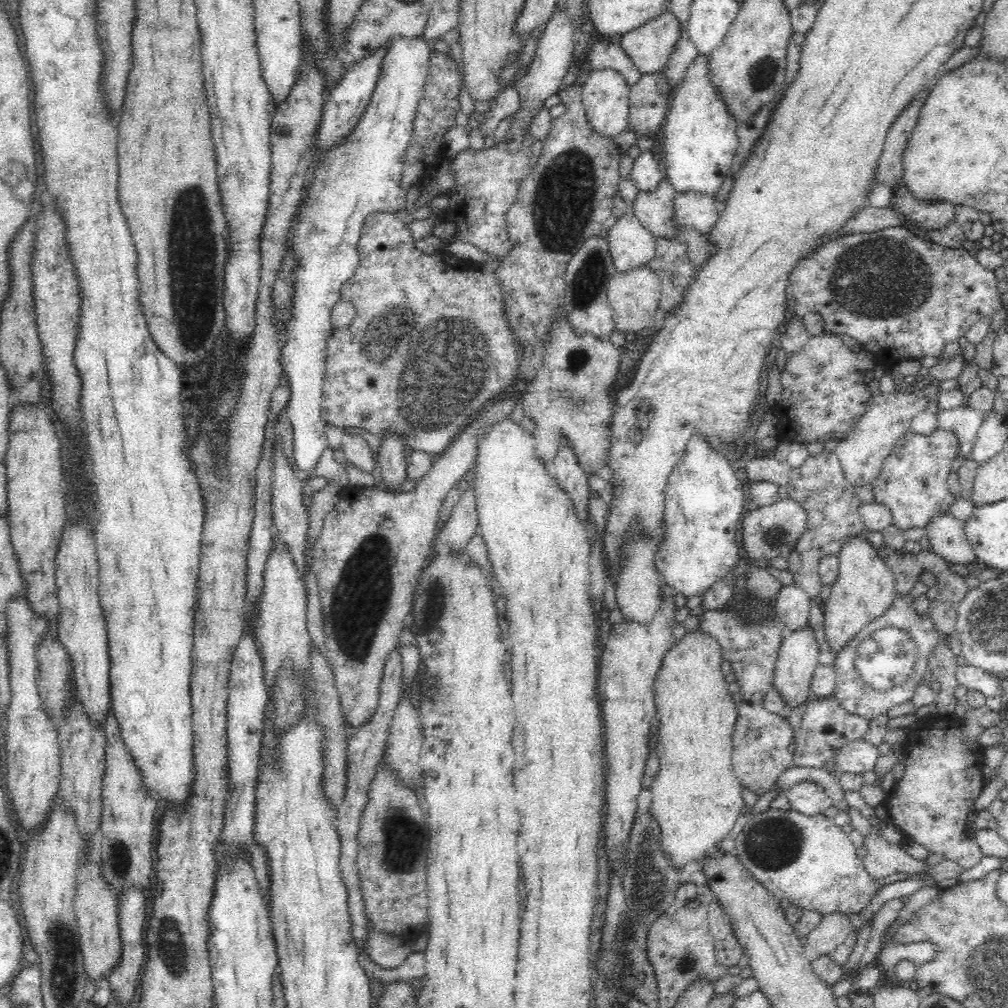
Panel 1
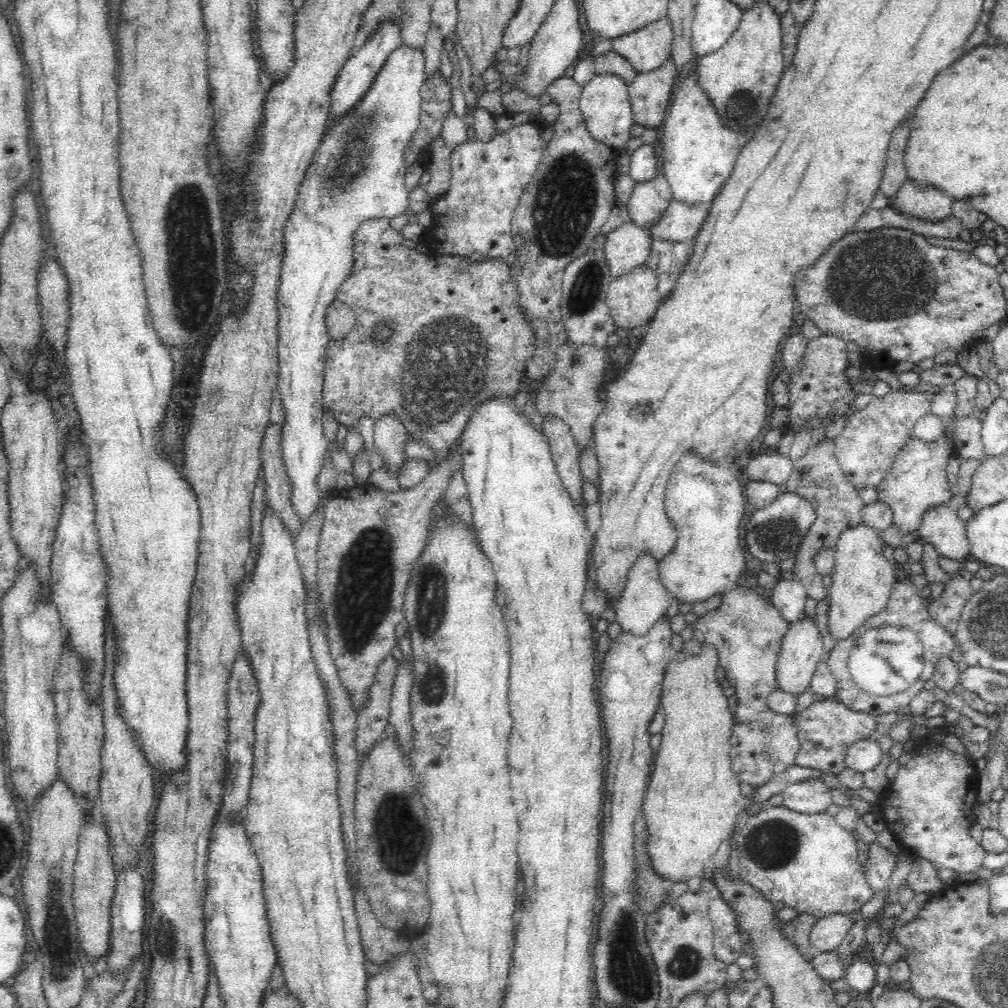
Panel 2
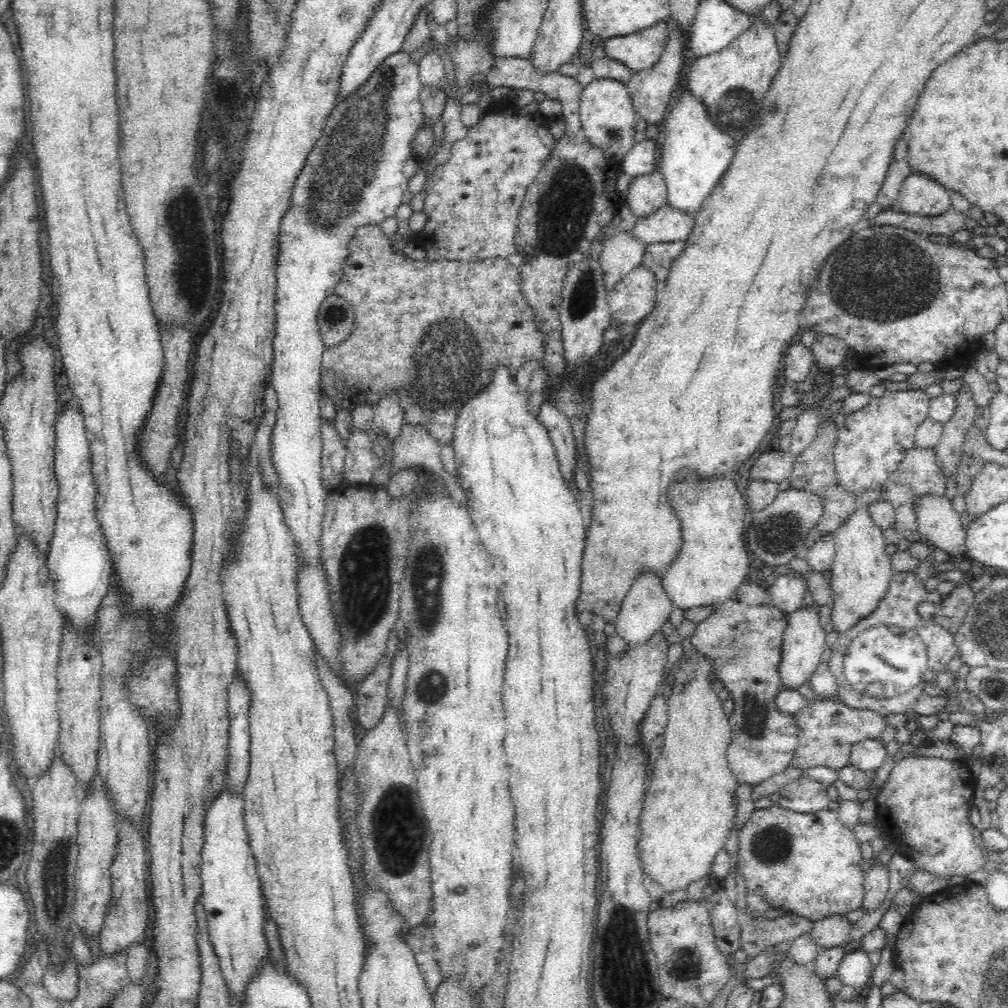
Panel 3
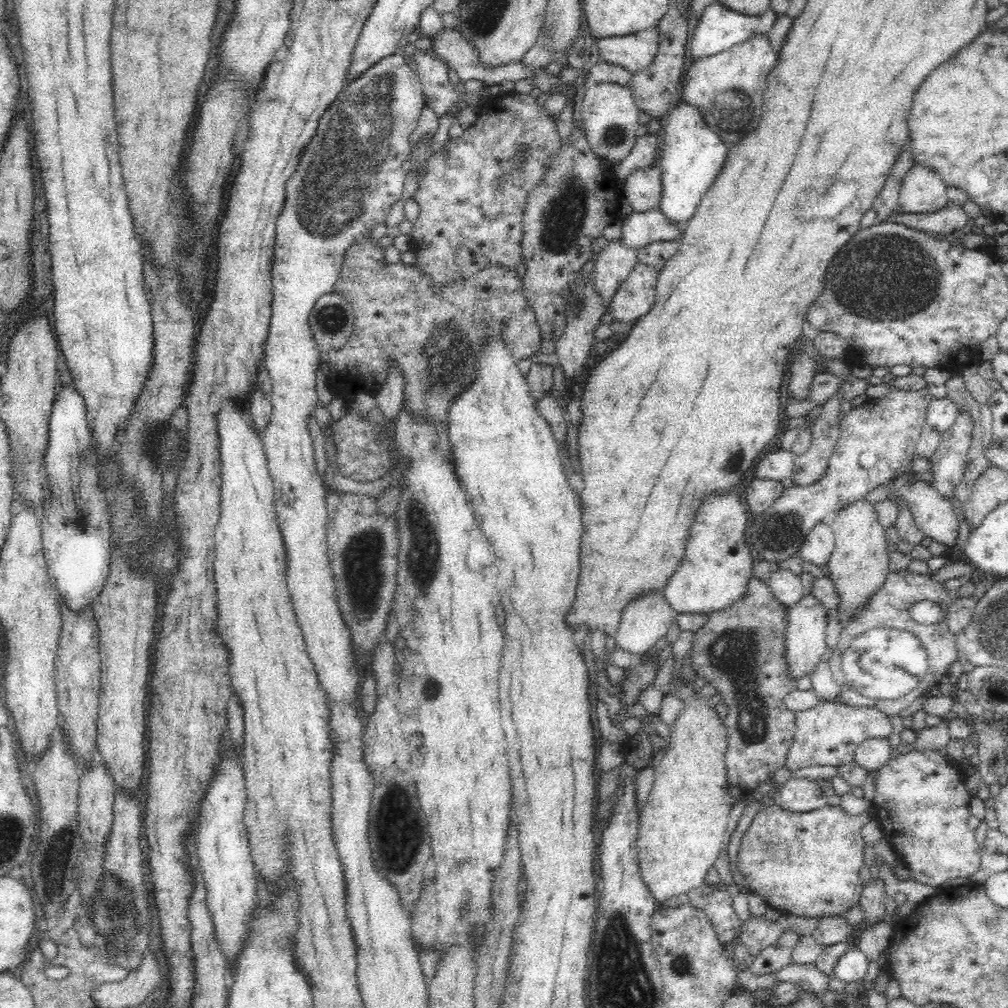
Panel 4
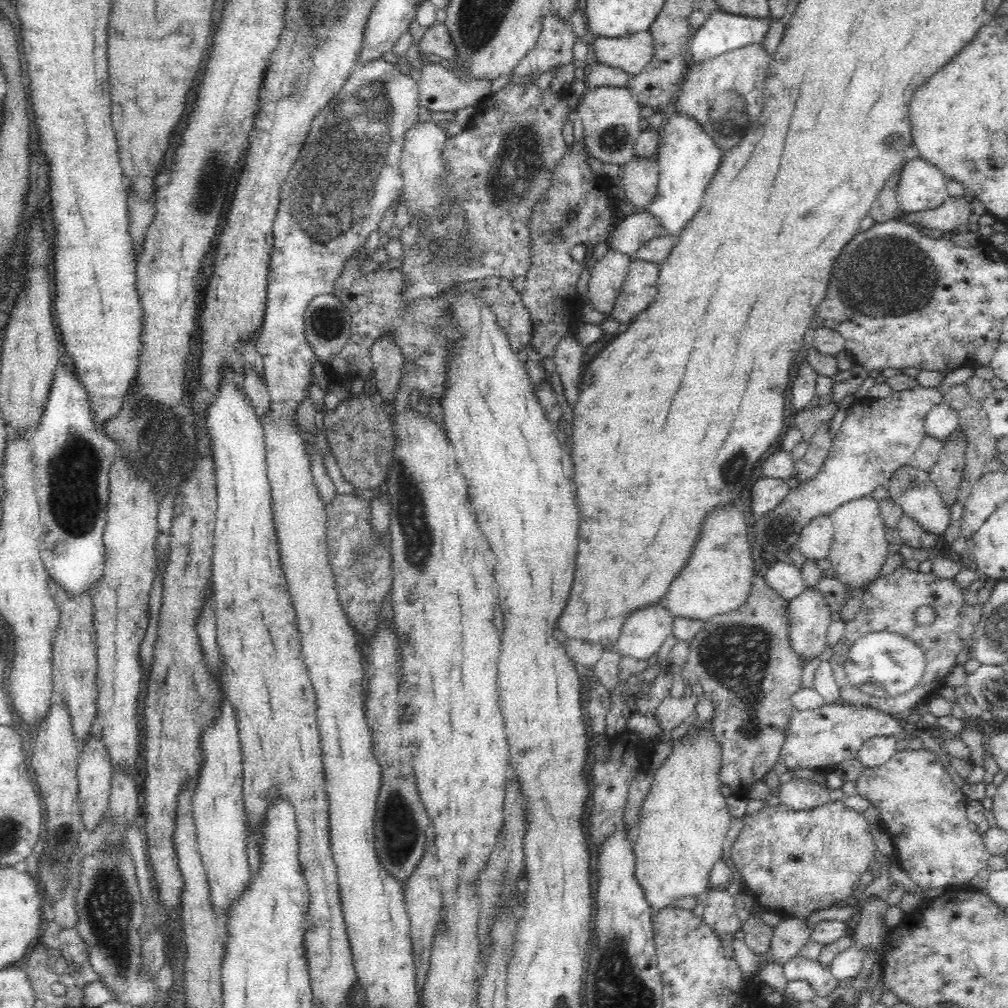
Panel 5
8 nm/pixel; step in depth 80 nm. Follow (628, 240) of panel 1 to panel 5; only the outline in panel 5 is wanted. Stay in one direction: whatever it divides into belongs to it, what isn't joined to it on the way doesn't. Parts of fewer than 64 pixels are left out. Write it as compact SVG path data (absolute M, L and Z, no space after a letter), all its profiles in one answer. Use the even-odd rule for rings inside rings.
M608 249L601 260L596 262L589 271L589 288L586 295L590 299L588 304L591 309L610 316L628 274L631 259L632 256Z

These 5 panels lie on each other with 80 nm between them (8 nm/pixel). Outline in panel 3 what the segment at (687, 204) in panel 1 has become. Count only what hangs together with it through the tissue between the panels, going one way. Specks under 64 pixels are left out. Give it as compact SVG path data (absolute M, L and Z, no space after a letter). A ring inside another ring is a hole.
M664 205L652 214L636 216L636 224L628 231L636 241L644 244L684 241L694 225L694 216L695 212L684 213L670 205Z

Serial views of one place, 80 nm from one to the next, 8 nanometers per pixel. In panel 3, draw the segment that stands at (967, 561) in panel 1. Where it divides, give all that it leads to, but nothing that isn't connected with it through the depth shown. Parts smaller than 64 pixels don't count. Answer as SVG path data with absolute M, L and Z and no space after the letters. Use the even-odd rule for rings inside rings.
M946 496L915 497L915 514L923 541L929 541L953 559L964 558L967 529L962 527L960 515Z

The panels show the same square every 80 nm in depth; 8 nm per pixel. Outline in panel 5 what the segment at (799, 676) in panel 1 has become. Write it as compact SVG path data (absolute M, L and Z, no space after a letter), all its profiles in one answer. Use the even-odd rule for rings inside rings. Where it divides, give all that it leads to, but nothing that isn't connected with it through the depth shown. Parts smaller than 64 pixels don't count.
M815 586L805 587L798 596L789 601L789 639L792 650L799 654L803 662L816 658L827 647L826 632L833 619L831 614L826 599Z

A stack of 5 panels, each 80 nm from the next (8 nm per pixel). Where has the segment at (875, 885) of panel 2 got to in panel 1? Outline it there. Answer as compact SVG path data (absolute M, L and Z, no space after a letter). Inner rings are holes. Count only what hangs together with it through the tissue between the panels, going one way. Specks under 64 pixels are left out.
M874 829L864 839L867 853L863 858L864 868L874 880L885 879L895 872L926 872L924 861L909 856L900 845L888 843Z

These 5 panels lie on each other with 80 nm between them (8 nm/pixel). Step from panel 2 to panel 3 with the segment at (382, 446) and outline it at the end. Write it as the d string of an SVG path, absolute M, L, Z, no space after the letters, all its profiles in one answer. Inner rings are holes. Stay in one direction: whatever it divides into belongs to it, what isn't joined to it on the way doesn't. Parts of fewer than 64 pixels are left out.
M392 390L384 398L380 398L380 402L376 404L373 420L372 427L374 427L376 433L386 433L390 443L394 443L395 439L400 435L404 422L403 410L399 405L397 390Z

